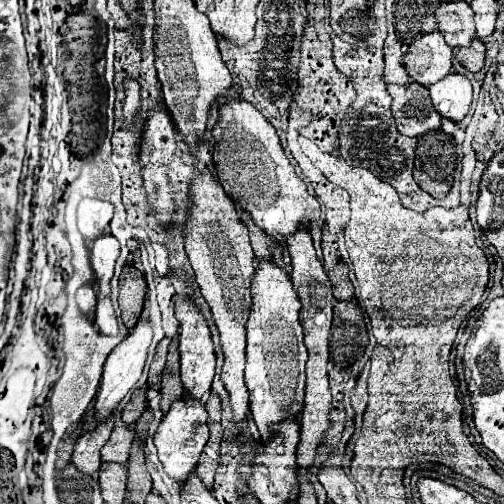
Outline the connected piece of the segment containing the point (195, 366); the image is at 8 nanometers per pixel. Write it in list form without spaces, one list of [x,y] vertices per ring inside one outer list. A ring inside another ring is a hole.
[[[179,298],[175,304],[175,316],[179,320],[179,356],[181,356],[181,382],[185,392],[191,398],[201,400],[203,394],[209,392],[211,380],[215,374],[215,352],[213,352],[213,342],[209,334],[209,326],[197,306],[189,302],[187,298]]]

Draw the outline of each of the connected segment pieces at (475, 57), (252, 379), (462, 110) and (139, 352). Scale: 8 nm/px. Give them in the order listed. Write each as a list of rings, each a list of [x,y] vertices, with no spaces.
[[[475,38],[469,46],[457,50],[459,62],[461,62],[467,70],[471,70],[471,72],[479,72],[479,70],[483,68],[483,64],[485,64],[485,54],[487,54],[485,44],[483,44],[479,38]]]
[[[261,262],[255,266],[251,292],[253,306],[247,320],[245,384],[249,388],[251,416],[261,432],[261,440],[267,444],[269,438],[273,438],[273,424],[297,418],[303,410],[307,348],[303,344],[303,328],[299,322],[301,302],[289,274],[273,262]]]
[[[451,72],[443,80],[429,86],[429,94],[435,110],[443,118],[451,118],[459,122],[469,112],[473,100],[473,86],[467,76]]]
[[[143,314],[141,320],[139,320],[139,324],[129,332],[129,336],[109,352],[109,356],[107,356],[107,360],[103,364],[103,374],[101,374],[99,390],[97,390],[97,396],[95,396],[95,402],[93,402],[97,424],[103,422],[103,420],[107,420],[113,414],[113,410],[117,408],[117,404],[125,398],[125,394],[141,378],[141,372],[143,372],[143,366],[145,366],[147,348],[151,344],[151,338],[153,338],[153,330],[151,330],[145,314]]]

